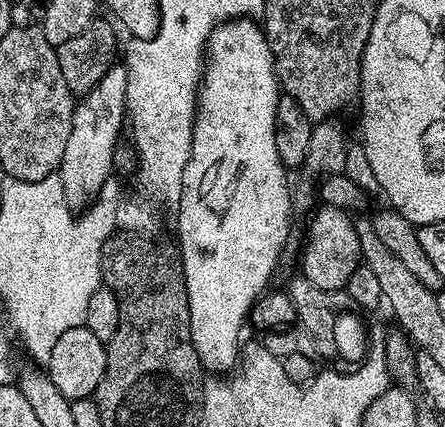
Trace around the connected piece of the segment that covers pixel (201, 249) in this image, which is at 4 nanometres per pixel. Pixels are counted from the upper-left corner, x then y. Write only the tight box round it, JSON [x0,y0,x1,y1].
[177,17,293,364]

